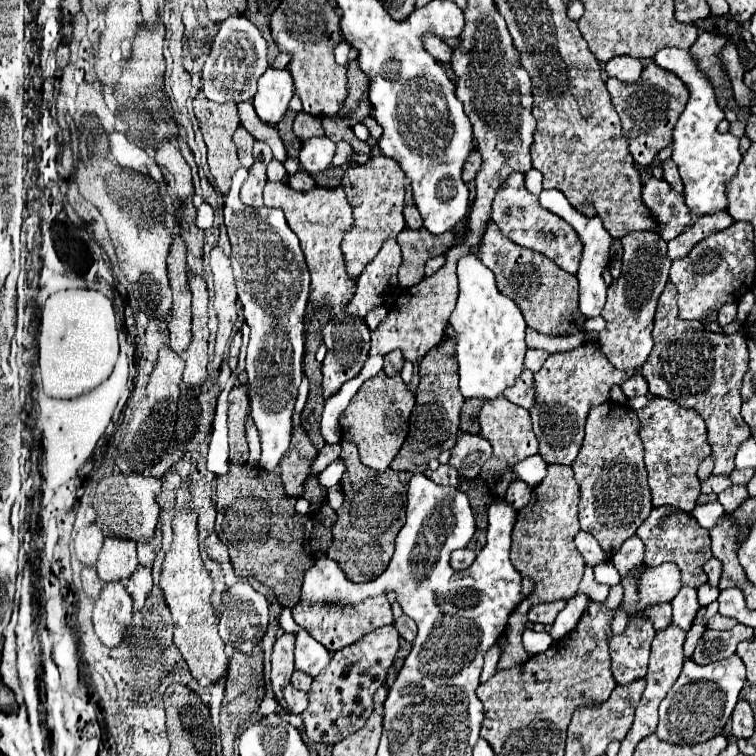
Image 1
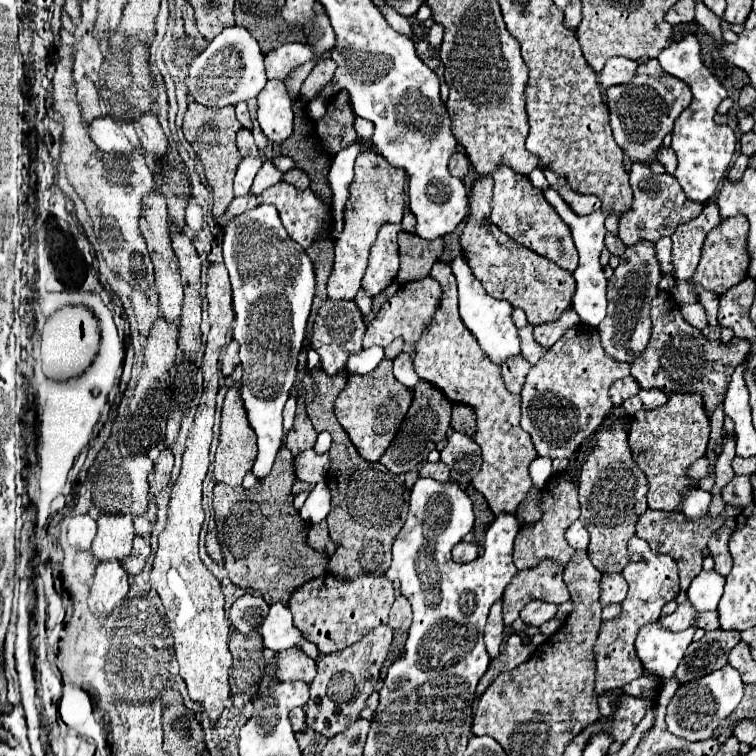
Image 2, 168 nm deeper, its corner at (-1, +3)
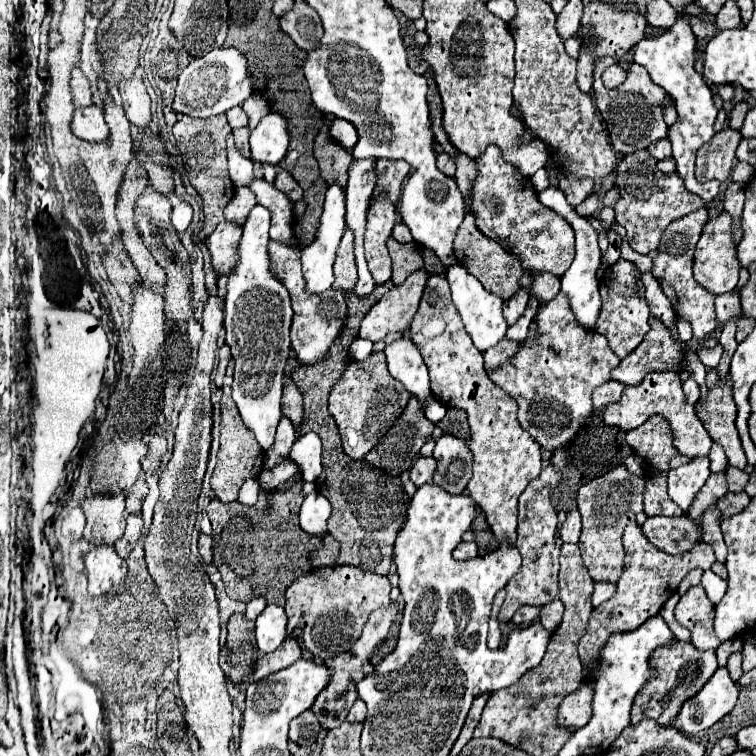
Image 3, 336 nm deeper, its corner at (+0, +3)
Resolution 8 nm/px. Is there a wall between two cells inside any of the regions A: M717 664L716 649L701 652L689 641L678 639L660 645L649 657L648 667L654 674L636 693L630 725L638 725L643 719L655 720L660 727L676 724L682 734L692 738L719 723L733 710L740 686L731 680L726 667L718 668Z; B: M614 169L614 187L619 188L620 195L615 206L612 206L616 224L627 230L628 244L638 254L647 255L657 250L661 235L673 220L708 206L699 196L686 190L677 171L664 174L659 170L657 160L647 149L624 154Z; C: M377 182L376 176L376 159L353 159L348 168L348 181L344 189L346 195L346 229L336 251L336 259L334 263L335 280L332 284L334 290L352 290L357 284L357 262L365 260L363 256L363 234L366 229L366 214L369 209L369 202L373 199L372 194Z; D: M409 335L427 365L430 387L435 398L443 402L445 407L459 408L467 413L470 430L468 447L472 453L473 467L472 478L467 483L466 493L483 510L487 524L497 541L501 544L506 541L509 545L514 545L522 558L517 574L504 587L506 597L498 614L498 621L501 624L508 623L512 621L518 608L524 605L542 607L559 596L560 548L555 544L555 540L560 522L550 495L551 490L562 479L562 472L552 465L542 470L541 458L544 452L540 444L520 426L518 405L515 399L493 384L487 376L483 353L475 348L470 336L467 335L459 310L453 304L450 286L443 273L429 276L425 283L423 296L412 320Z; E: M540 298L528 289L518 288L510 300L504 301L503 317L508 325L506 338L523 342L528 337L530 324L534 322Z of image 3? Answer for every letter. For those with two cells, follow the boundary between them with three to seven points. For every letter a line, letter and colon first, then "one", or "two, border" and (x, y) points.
A: two, border (718, 668), (702, 688), (680, 707), (674, 721), (675, 723)
B: one
C: two, border (346, 229), (353, 235), (353, 254), (355, 257)
D: two, border (542, 470), (518, 496), (517, 527), (514, 544)
E: two, border (530, 293), (522, 313), (508, 326)

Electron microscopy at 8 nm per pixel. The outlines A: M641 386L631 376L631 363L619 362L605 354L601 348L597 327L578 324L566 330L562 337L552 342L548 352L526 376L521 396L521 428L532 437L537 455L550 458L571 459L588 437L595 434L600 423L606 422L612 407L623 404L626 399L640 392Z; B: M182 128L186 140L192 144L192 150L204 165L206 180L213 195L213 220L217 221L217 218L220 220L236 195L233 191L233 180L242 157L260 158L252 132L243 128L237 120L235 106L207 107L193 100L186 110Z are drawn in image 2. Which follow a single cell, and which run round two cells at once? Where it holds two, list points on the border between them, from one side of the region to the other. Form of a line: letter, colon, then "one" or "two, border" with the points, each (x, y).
A: two, border (630, 375), (617, 379), (608, 389), (609, 397), (614, 405)
B: two, border (242, 128), (236, 133), (236, 147), (242, 156)

